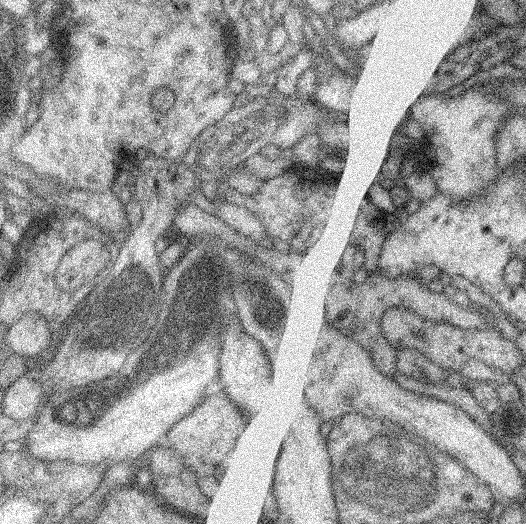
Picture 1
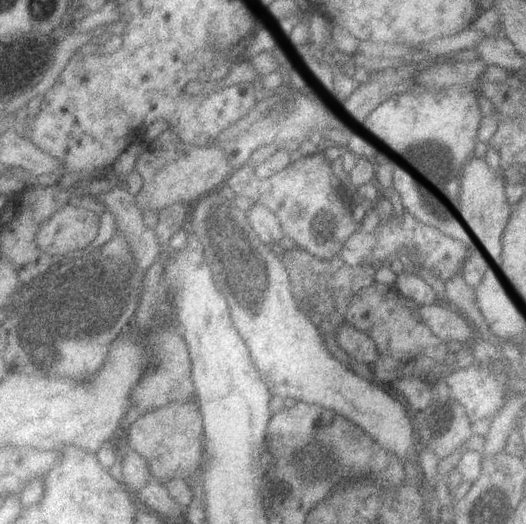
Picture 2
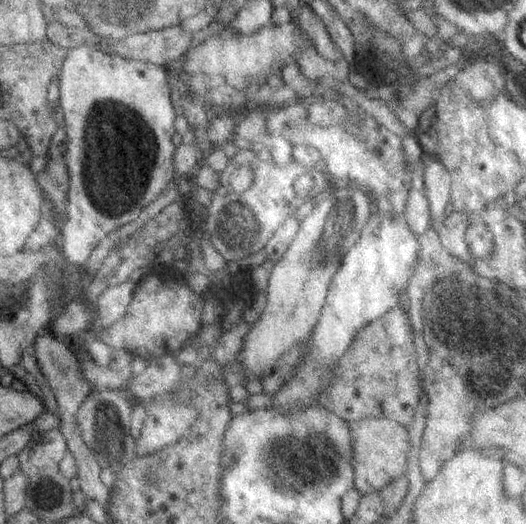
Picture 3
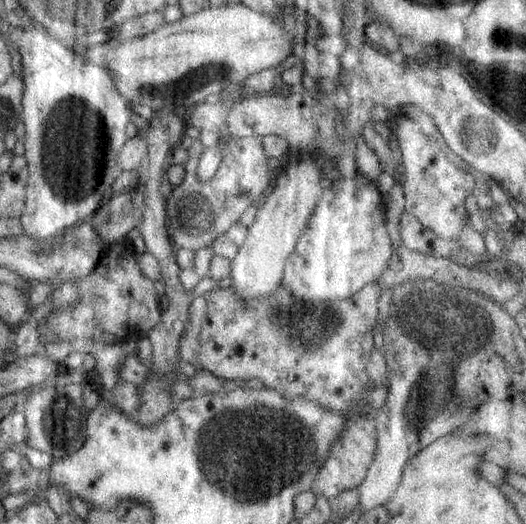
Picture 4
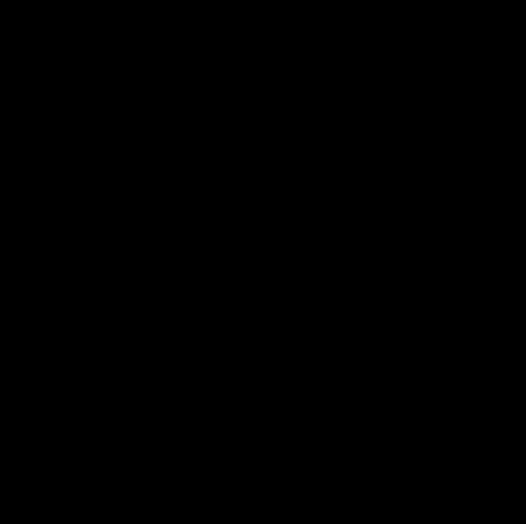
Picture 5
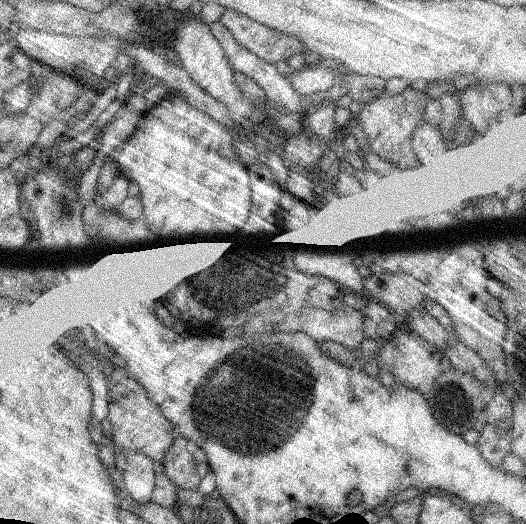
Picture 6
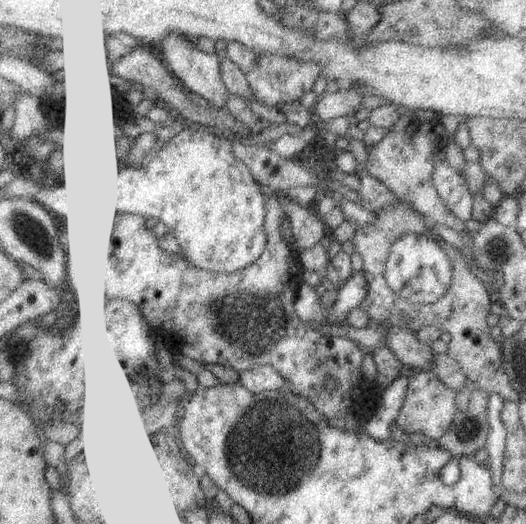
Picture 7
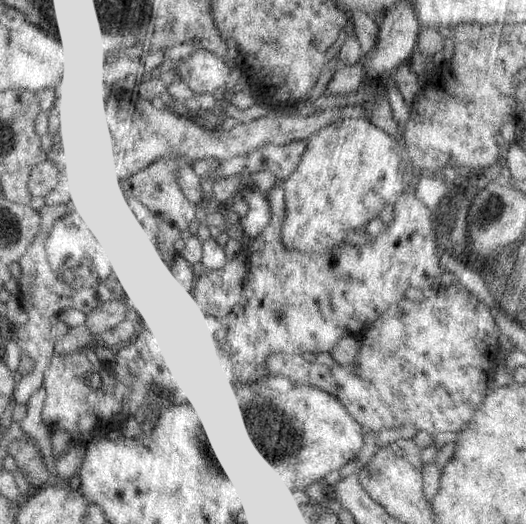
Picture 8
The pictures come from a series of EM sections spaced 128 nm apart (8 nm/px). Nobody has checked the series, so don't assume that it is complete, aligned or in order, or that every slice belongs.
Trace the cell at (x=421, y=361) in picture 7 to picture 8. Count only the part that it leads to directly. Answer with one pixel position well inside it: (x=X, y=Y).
(x=109, y=314)

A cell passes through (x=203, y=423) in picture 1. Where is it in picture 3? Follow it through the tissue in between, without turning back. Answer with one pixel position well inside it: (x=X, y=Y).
(x=379, y=447)

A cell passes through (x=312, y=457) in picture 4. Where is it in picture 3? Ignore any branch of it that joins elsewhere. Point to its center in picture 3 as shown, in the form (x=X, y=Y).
(x=284, y=470)

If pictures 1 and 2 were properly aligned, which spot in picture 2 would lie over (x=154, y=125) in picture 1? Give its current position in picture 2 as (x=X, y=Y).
(x=174, y=106)

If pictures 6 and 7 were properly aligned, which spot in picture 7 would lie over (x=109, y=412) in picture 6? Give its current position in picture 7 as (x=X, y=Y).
(x=77, y=469)

